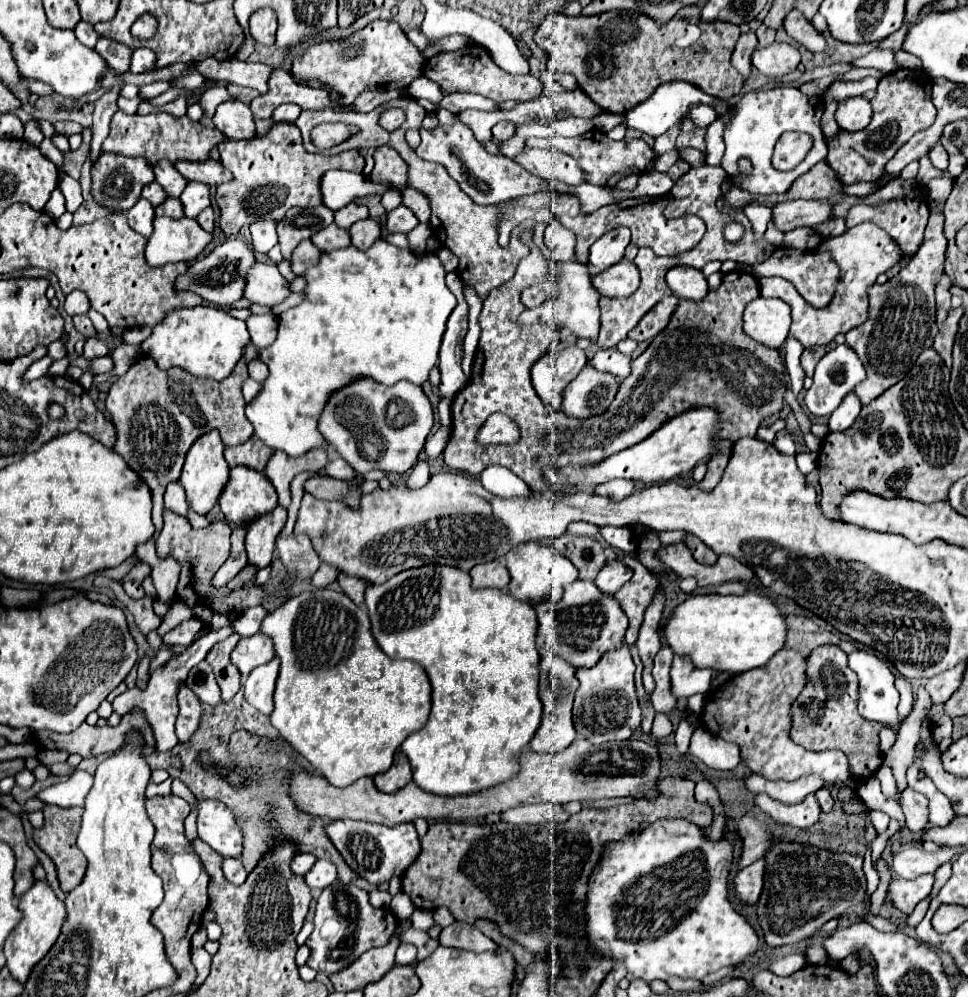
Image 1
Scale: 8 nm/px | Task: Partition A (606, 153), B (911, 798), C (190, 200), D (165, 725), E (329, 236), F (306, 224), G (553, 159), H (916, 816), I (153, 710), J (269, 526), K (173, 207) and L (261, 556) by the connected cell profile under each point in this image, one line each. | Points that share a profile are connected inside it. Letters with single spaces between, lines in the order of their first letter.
A
B H
C
D I
E
F
G
J L
K

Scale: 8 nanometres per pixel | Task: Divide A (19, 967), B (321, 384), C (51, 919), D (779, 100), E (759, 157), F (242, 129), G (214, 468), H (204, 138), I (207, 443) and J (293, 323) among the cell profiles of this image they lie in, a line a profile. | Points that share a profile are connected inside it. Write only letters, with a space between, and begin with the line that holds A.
A C
B J
D E
F
G I
H

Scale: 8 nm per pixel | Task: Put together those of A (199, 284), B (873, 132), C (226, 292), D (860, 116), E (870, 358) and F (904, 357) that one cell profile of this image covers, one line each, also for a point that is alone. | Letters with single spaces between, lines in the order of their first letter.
A C
B
D
E F

